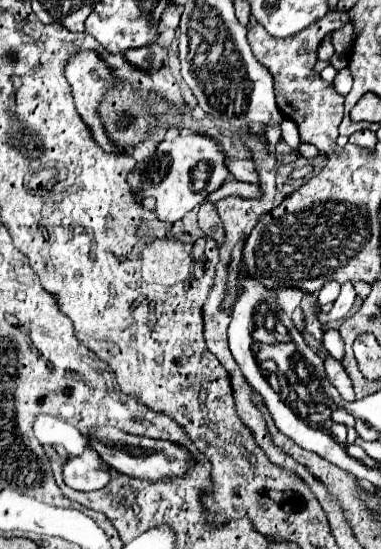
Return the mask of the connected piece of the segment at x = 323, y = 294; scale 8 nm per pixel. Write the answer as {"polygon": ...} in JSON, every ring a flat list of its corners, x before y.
{"polygon":[[329,281,321,291,319,291,319,295,317,295,317,299,319,299,319,305,327,305,327,303,333,303,335,299,337,299,337,295,339,295,339,283,337,281]]}

